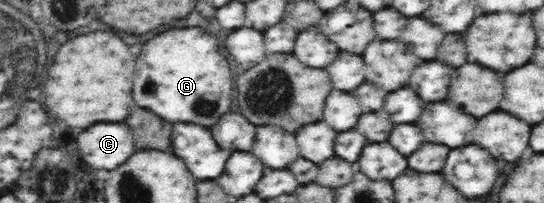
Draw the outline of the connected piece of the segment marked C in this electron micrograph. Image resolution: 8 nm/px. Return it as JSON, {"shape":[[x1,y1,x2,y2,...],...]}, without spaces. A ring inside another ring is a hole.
{"shape":[[96,123,78,137,86,165,112,171,134,153,132,131,126,123]]}

